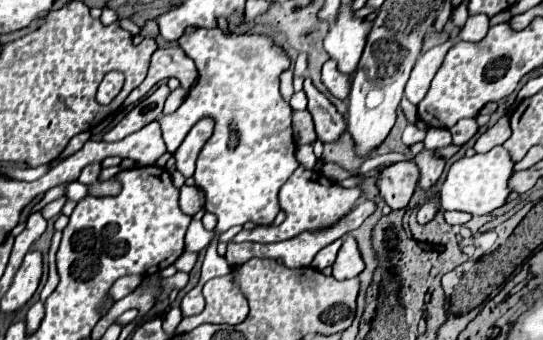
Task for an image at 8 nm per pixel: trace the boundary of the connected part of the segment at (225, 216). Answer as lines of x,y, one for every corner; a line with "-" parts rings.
198,29
192,35
182,35
176,43
194,59
198,81
174,113
158,119
168,153
176,151
202,117
214,119
214,133
198,155
194,179
206,195
204,209
214,213
218,223
204,253
199,282
180,304
183,317
189,317
201,313
205,307
204,283
230,273
226,257
216,253
220,235
248,221
256,225
272,223
280,211
278,191
300,163
294,157
296,143
290,127
290,105
278,91
280,73
290,67
290,59
280,47
264,35
224,35
220,29

